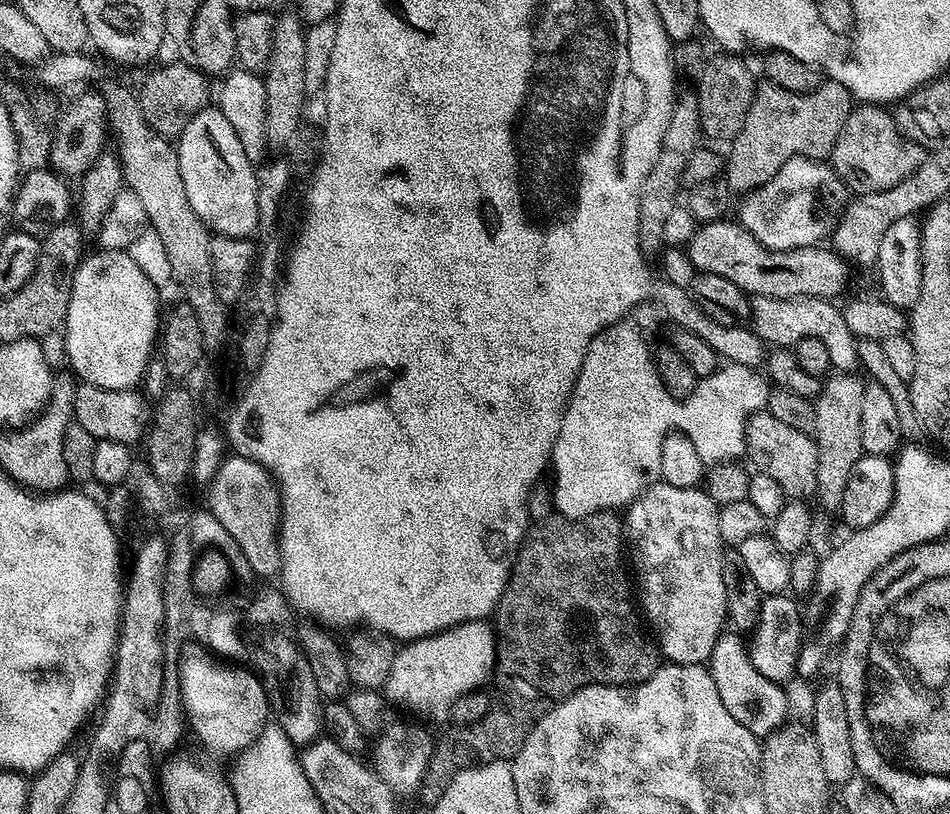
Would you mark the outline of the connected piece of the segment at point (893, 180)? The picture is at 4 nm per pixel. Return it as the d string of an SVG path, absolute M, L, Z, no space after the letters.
M860 102L853 107L850 118L846 118L846 126L842 126L842 134L838 134L834 142L830 163L845 189L853 188L853 193L863 194L896 186L902 178L910 178L928 154L925 145L900 133L893 113L887 107Z

